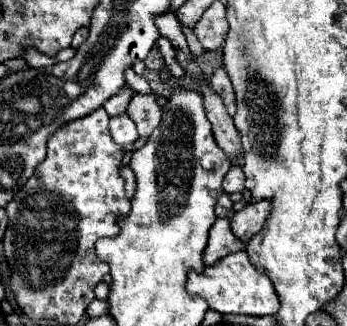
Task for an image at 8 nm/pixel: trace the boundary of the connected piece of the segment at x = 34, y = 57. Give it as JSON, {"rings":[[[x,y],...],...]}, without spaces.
{"rings":[[[25,47],[23,59],[25,59],[31,67],[49,67],[49,65],[54,65],[58,62],[55,57],[47,57],[47,55],[43,55],[41,51],[37,51],[35,47]]]}

